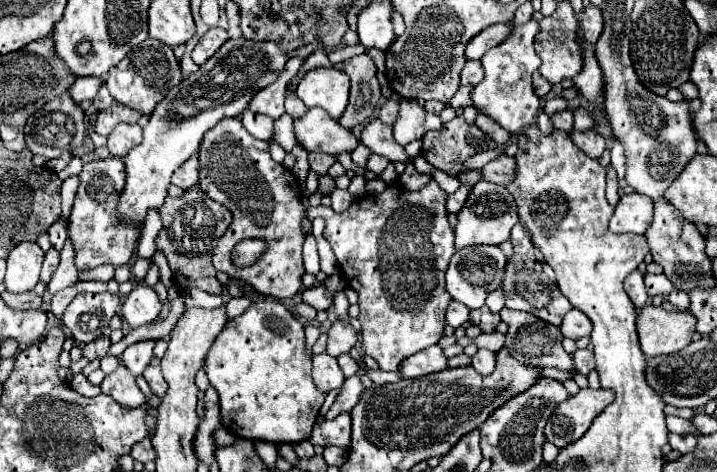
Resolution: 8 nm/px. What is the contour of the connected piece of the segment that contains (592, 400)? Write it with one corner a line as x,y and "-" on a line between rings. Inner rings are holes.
580,389
578,395
570,397
562,405
556,407
552,421
546,423
546,439
558,449
578,441
594,421
594,417
604,411
614,401
614,393
610,389

